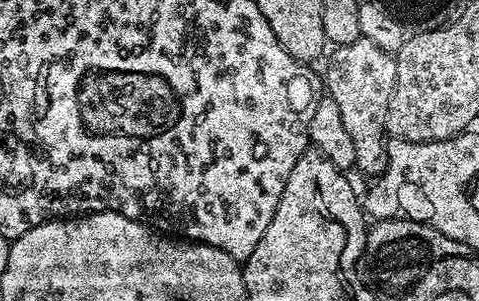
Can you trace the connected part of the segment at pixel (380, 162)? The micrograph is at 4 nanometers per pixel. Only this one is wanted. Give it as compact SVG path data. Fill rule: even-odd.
M359 38L351 45L333 47L325 67L323 87L328 98L335 101L343 116L343 125L355 145L356 170L368 177L376 177L385 169L385 144L387 128L385 118L389 112L391 93L395 89L396 58L390 52L379 49L375 41Z

